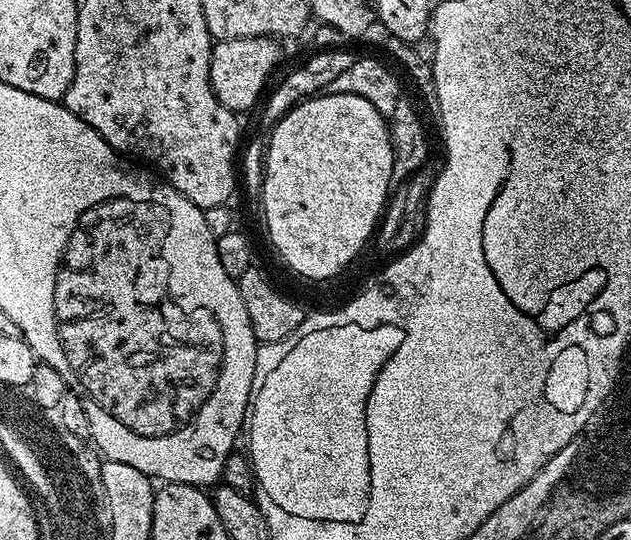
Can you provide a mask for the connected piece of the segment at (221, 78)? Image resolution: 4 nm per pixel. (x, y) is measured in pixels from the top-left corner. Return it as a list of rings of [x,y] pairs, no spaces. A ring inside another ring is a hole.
[[[274,37],[215,41],[211,46],[211,86],[219,104],[234,109],[239,115],[255,104],[258,106],[264,96],[263,84],[279,61],[279,45],[280,42]]]

